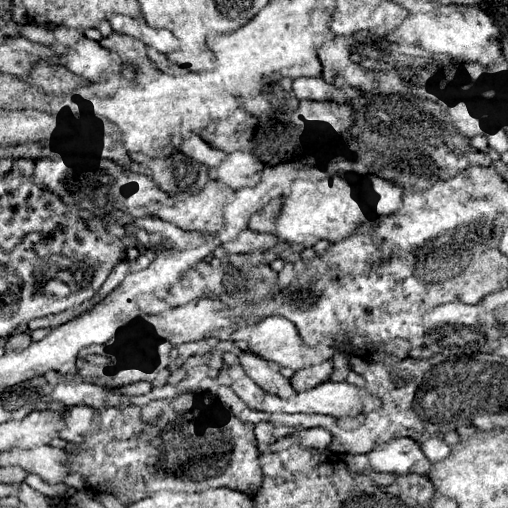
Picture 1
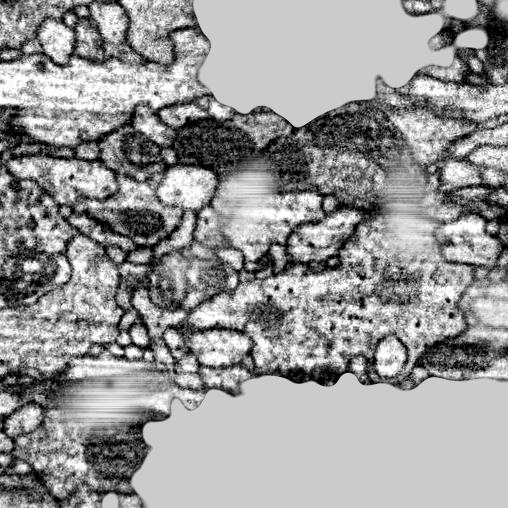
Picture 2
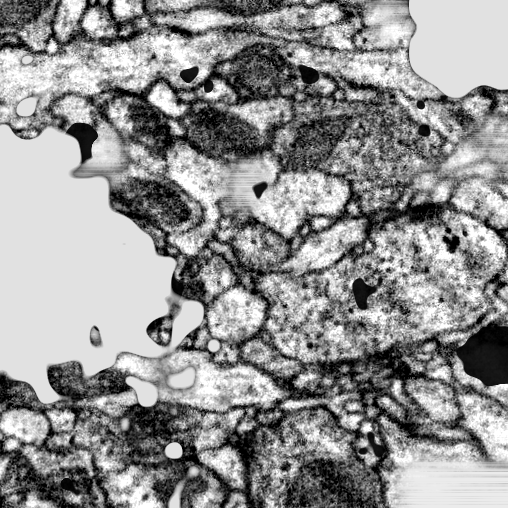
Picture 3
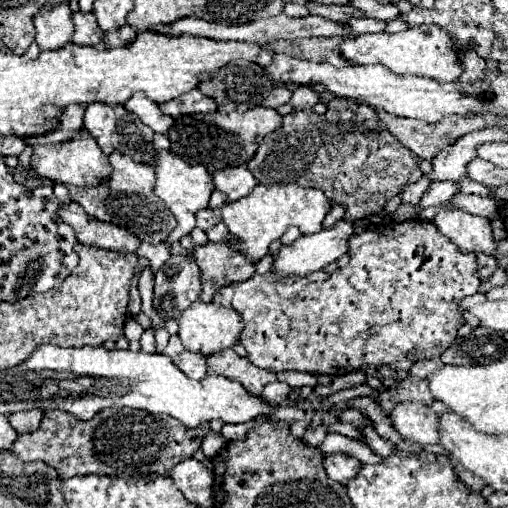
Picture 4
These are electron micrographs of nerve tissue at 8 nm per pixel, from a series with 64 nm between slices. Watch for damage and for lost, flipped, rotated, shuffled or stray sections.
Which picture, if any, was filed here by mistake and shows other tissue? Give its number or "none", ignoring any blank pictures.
none

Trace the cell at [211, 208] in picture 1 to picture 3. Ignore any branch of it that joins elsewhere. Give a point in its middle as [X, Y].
[140, 188]

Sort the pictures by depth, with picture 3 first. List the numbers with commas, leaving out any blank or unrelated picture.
3, 4, 2, 1

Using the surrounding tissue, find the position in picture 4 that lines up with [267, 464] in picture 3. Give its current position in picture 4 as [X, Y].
[232, 474]

